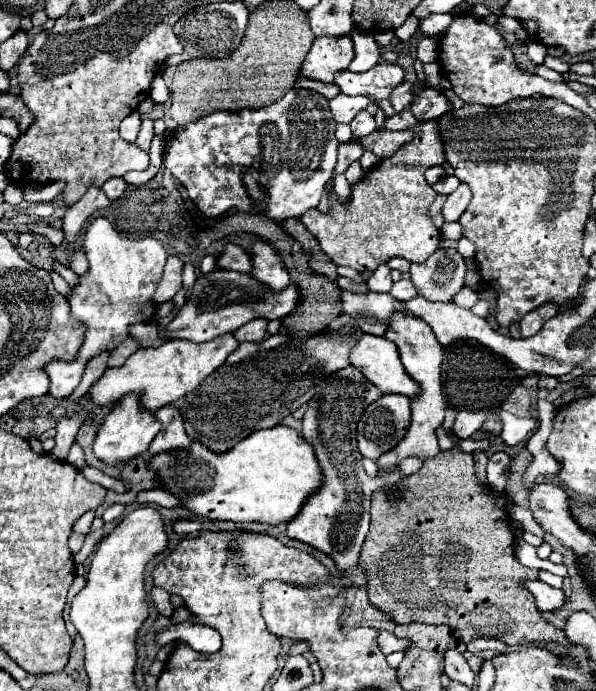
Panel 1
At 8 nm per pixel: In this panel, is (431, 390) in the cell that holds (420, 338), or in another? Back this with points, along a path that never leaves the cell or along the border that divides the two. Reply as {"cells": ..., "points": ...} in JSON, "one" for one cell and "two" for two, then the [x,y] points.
{"cells":"one","points":[[428,364]]}

